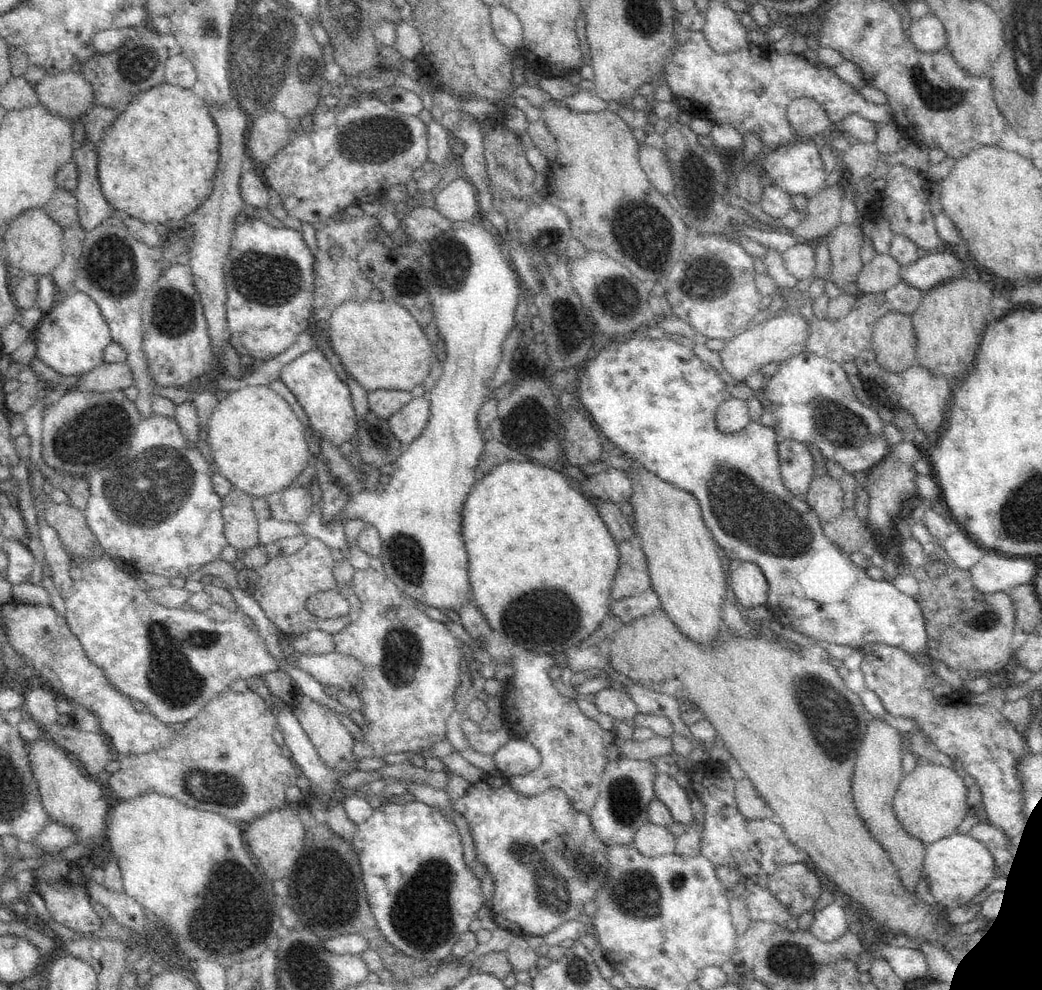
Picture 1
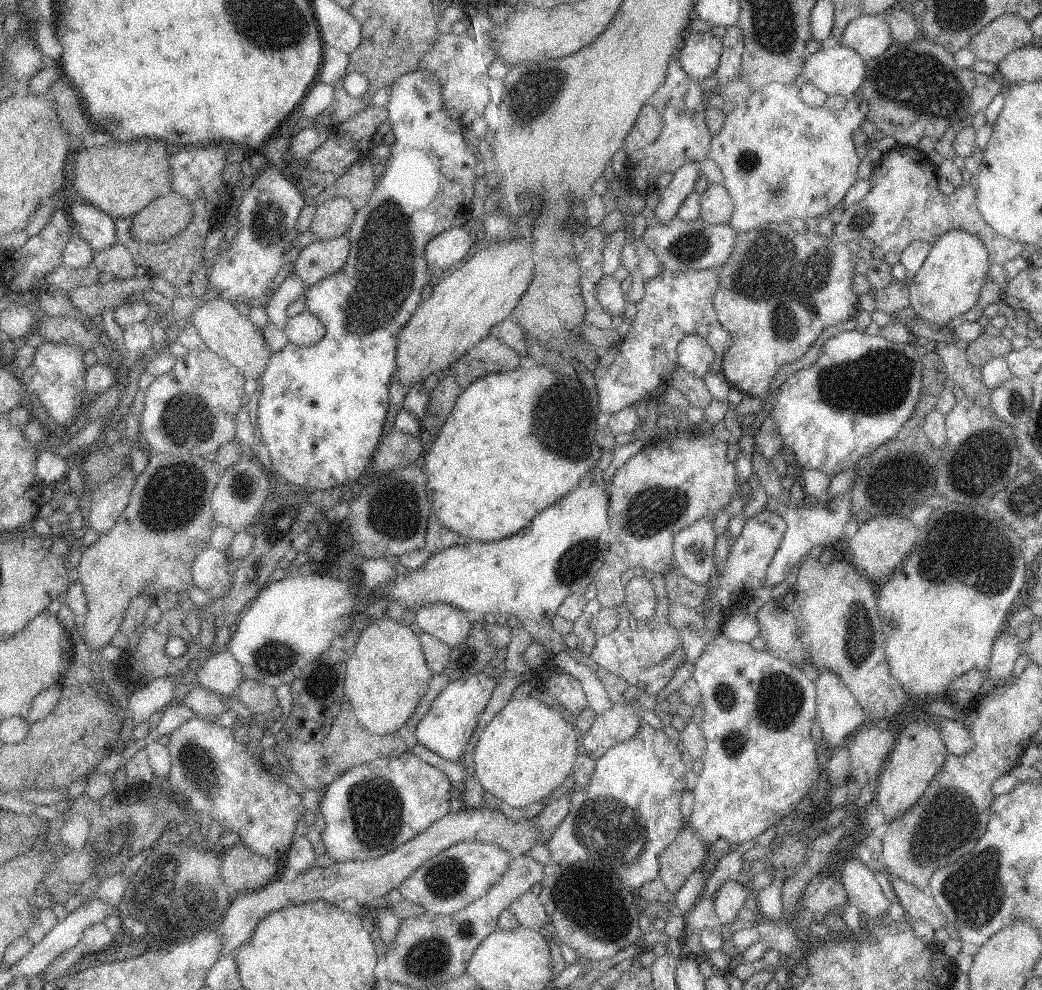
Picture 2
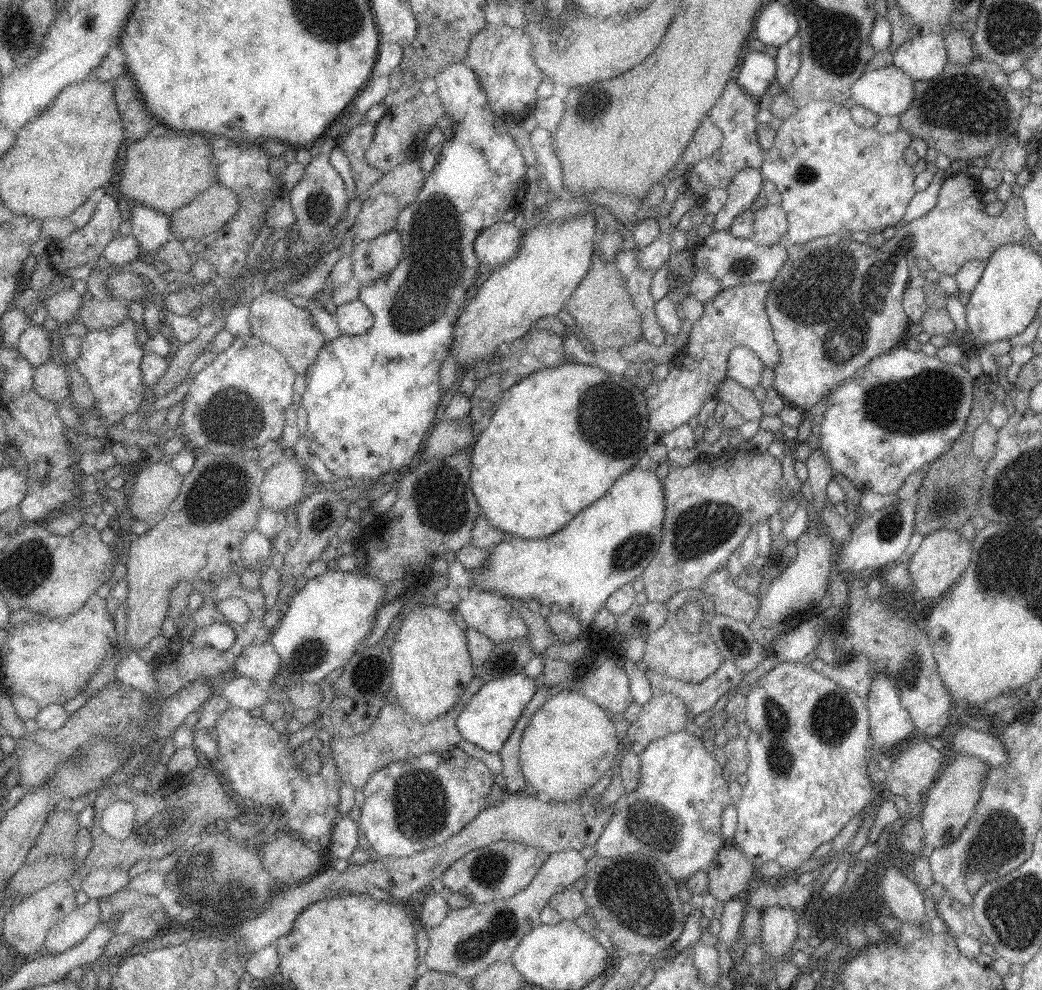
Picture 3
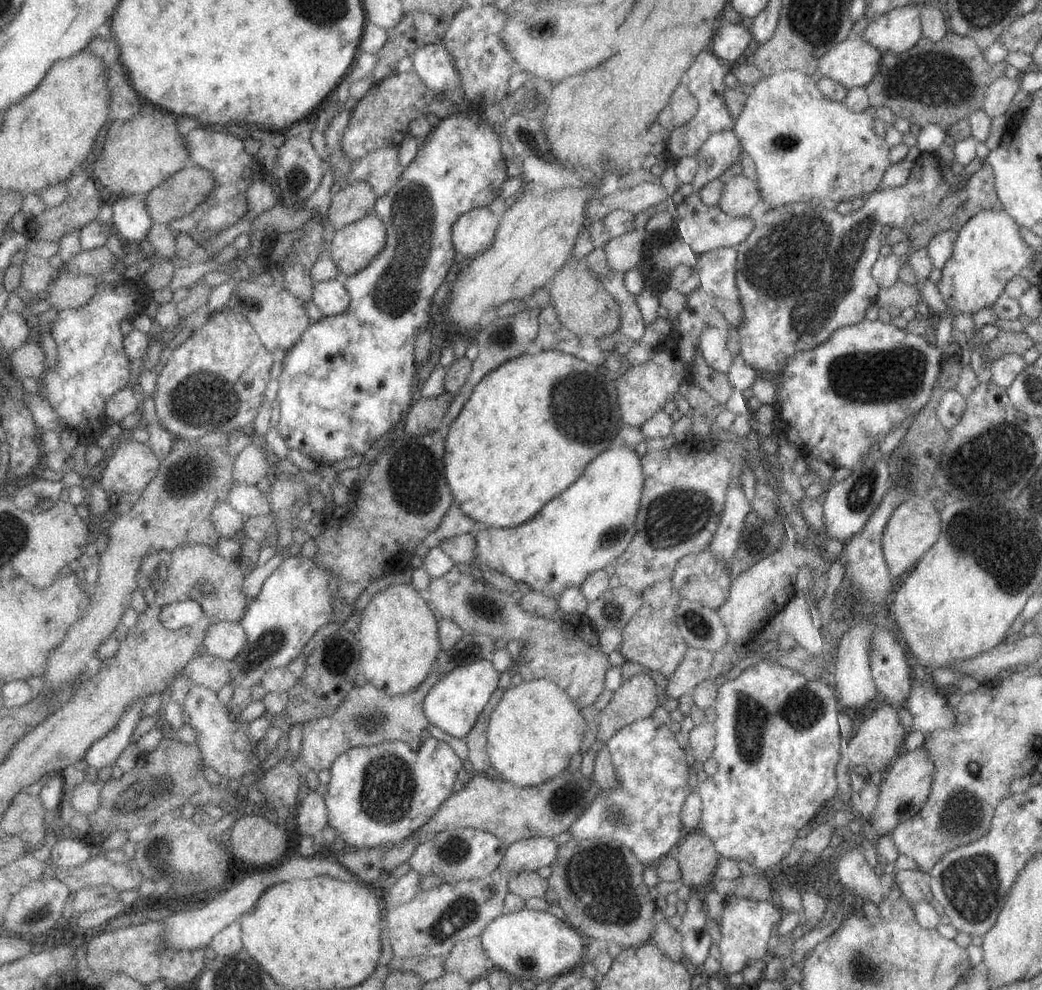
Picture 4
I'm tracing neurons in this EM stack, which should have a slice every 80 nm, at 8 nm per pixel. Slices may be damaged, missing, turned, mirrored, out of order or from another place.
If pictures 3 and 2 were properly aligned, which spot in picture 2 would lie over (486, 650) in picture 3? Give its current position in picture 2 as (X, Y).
(439, 657)

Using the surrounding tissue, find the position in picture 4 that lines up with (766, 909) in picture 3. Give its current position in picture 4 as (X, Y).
(734, 898)

